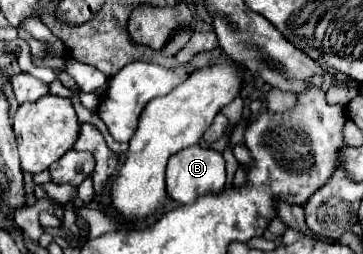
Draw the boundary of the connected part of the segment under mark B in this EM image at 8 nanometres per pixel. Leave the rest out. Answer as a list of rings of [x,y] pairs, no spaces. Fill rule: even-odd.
[[[192,145],[186,147],[178,153],[174,153],[168,159],[168,169],[166,169],[166,191],[168,195],[180,203],[180,205],[188,205],[194,203],[198,197],[206,195],[206,193],[222,193],[226,183],[226,169],[224,169],[224,157],[220,151],[212,149],[212,147],[200,147],[200,145]]]

